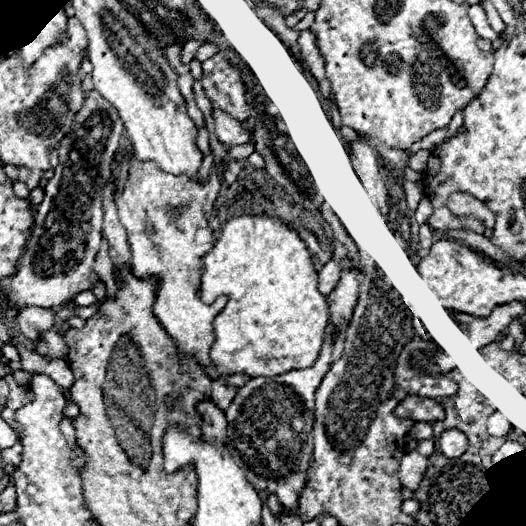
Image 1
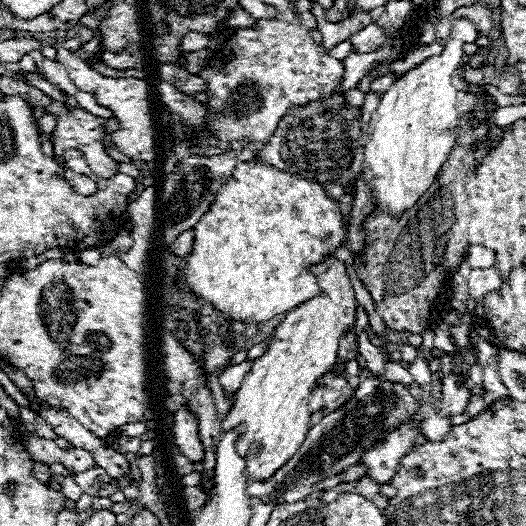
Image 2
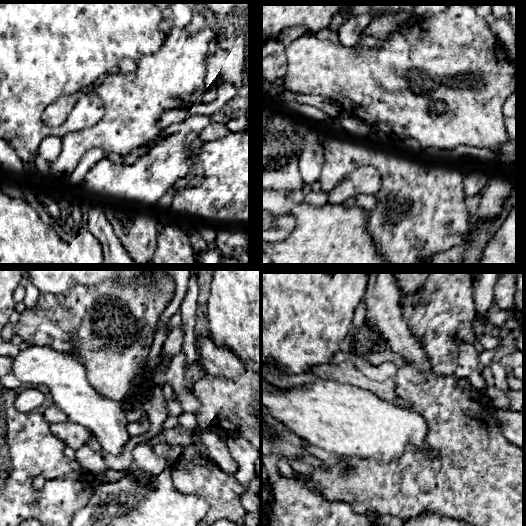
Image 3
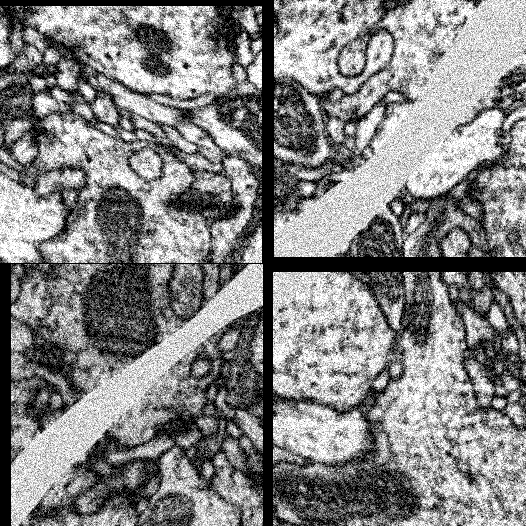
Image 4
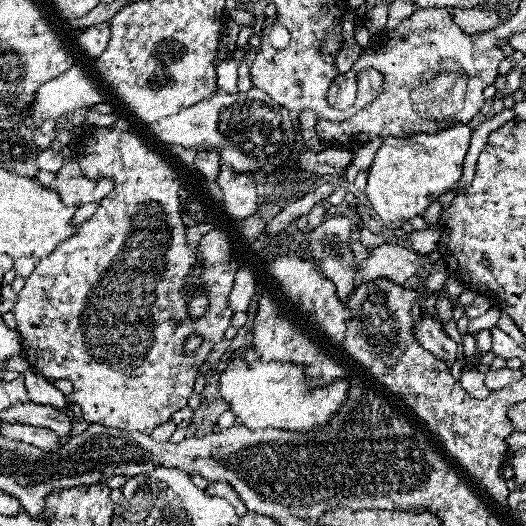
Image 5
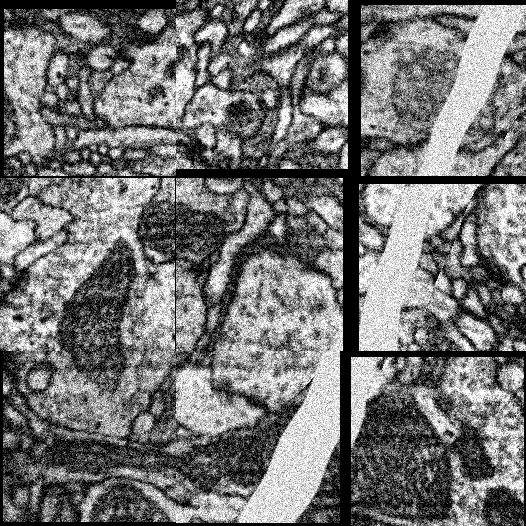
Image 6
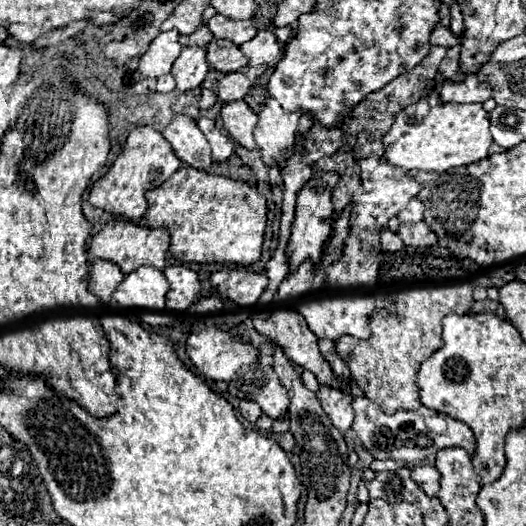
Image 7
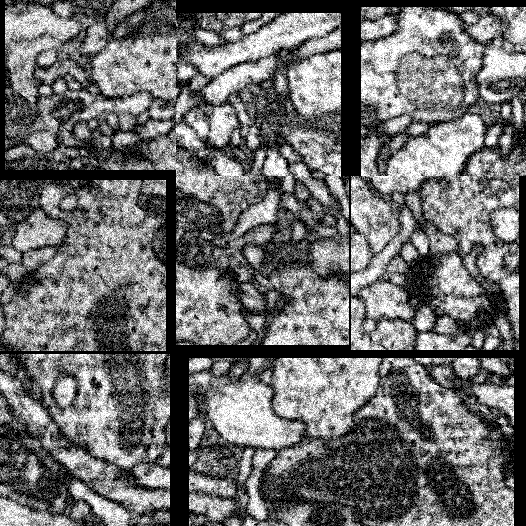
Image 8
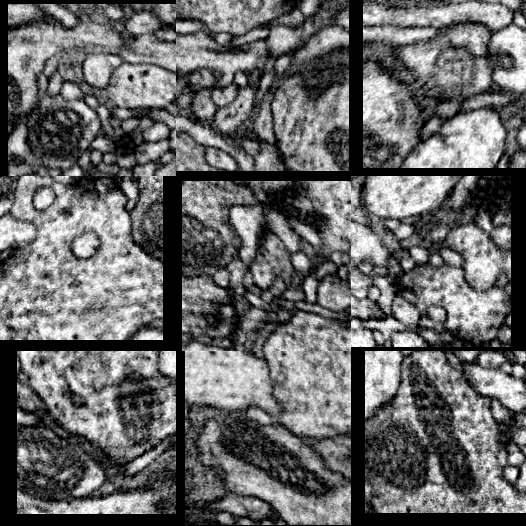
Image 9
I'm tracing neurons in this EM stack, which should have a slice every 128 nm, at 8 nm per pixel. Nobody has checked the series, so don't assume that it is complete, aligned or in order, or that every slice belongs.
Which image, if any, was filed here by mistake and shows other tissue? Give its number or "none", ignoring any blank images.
7

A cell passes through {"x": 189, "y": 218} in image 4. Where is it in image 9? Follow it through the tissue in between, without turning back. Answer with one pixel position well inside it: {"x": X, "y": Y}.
{"x": 50, "y": 321}

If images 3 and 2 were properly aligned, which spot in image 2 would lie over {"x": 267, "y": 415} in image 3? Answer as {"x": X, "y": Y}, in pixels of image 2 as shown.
{"x": 407, "y": 246}

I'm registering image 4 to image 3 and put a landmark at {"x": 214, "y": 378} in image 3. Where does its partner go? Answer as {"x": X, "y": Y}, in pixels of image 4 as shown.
{"x": 251, "y": 390}

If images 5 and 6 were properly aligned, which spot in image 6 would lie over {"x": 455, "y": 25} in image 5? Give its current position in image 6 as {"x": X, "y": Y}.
{"x": 461, "y": 33}

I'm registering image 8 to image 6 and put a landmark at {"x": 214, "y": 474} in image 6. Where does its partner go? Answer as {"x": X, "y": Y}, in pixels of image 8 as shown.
{"x": 281, "y": 491}

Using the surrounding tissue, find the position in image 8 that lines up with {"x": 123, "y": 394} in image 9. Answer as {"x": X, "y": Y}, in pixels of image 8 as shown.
{"x": 116, "y": 417}

